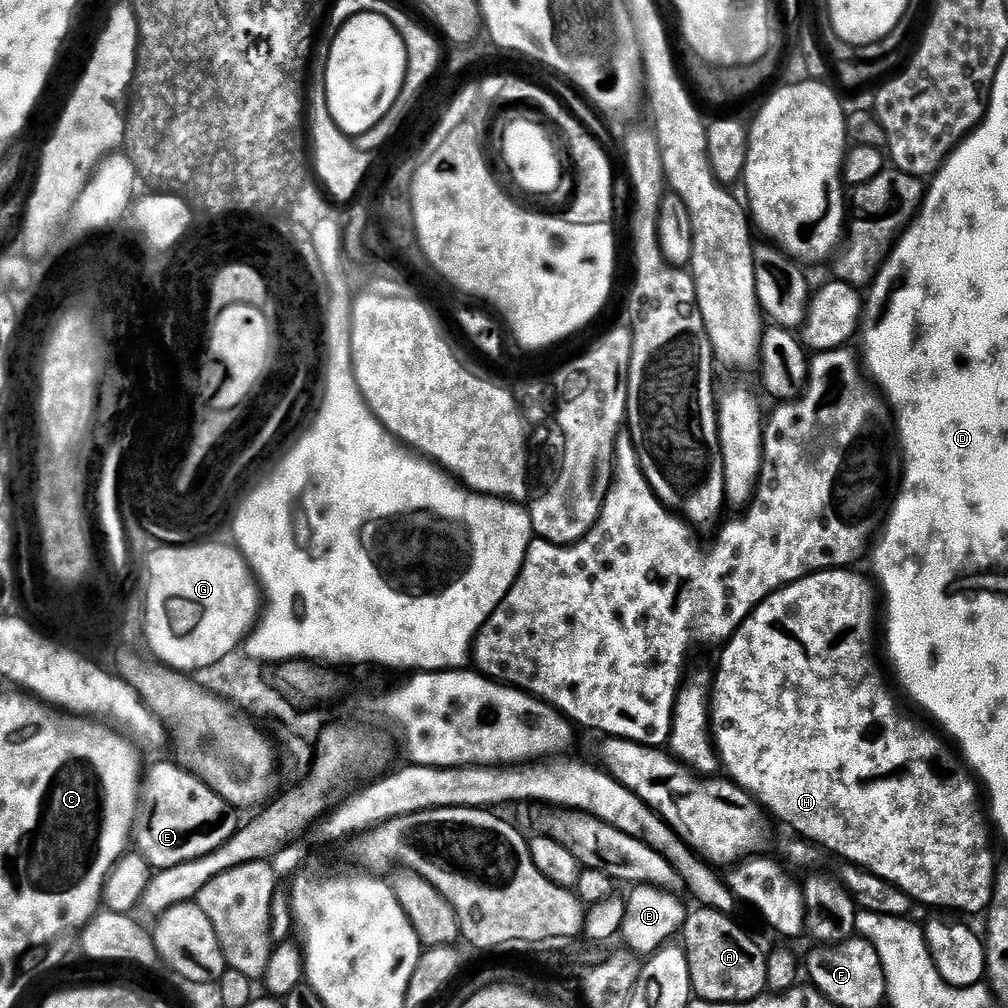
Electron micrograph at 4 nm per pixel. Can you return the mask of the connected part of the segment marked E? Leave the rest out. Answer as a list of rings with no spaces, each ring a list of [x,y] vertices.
[[[156,764],[152,769],[145,771],[142,776],[142,783],[140,786],[140,800],[136,804],[136,823],[134,825],[134,848],[141,856],[146,858],[146,862],[151,864],[153,869],[159,870],[162,868],[169,868],[170,866],[178,866],[182,862],[190,862],[194,858],[202,858],[206,854],[210,854],[214,850],[218,850],[223,846],[229,838],[234,835],[237,828],[240,827],[242,820],[238,818],[237,809],[233,805],[228,804],[225,800],[216,793],[210,786],[206,786],[201,780],[195,776],[187,768],[176,764]]]

